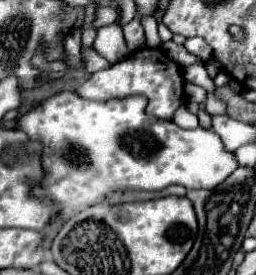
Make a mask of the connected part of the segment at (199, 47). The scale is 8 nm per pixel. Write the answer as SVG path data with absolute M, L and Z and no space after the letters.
M189 37L189 39L185 39L185 43L183 43L183 45L187 47L187 51L189 51L189 53L193 53L193 55L201 57L203 61L207 61L207 59L209 59L209 55L211 55L211 47L209 47L201 37Z

